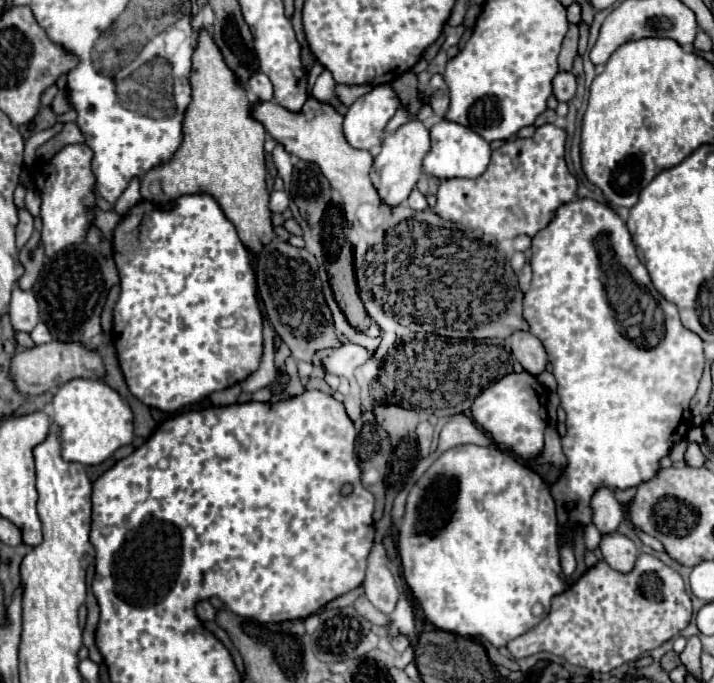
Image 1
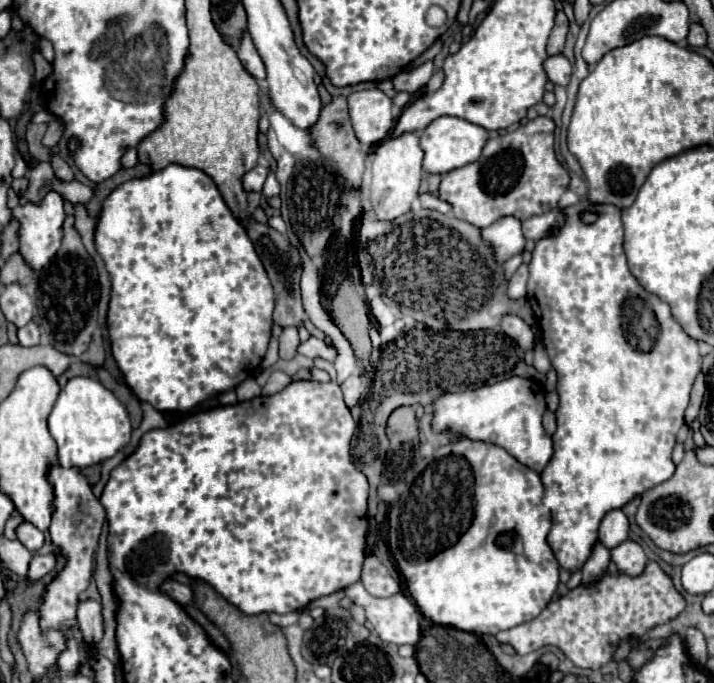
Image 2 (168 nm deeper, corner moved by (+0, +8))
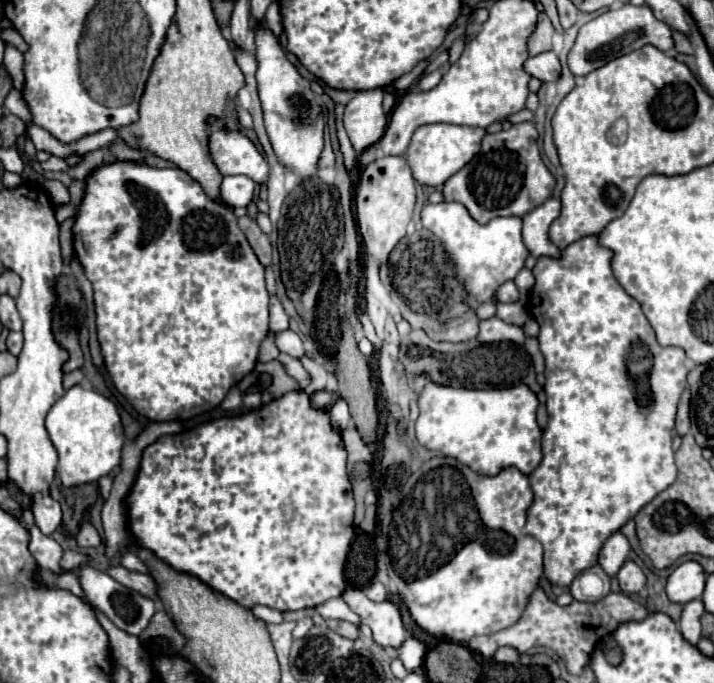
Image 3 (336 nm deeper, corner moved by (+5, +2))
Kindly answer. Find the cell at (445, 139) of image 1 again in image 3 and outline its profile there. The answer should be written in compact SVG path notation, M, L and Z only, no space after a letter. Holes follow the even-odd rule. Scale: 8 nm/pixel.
M446 123L418 127L406 151L406 161L412 169L414 179L420 185L430 185L430 187L444 185L448 177L460 171L480 151L480 143L484 135L486 129L480 127L462 127L462 125L446 125Z

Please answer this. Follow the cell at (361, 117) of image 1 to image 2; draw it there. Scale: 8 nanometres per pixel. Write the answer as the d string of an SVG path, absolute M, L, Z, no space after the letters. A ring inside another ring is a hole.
M363 89L349 95L349 117L361 145L373 147L381 143L391 127L391 99L379 89Z

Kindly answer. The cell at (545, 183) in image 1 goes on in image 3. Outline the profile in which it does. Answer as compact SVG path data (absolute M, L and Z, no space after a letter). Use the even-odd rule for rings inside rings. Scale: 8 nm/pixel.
M518 123L506 131L486 135L482 151L444 183L444 201L466 205L470 215L482 225L494 217L522 217L530 213L550 197L556 185L552 173L542 163L536 141L538 131L532 123Z

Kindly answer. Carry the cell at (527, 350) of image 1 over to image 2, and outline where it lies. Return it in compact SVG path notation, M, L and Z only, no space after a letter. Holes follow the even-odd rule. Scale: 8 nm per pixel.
M505 315L501 321L501 329L505 335L509 335L513 341L517 341L517 345L521 349L533 349L535 347L535 339L533 339L533 331L531 327L517 315Z

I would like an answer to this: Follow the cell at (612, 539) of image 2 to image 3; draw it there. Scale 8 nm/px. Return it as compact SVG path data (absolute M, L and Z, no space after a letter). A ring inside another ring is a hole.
M618 531L614 533L602 547L600 557L598 557L598 565L606 571L608 577L616 577L616 573L620 571L620 567L624 565L624 561L628 559L630 553L630 543L628 539Z

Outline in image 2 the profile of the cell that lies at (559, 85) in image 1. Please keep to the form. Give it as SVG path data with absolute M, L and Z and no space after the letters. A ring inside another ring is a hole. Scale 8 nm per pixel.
M555 55L555 57L549 57L547 61L545 61L545 73L547 73L547 77L549 77L549 81L553 81L555 85L567 85L569 83L569 79L571 79L571 73L573 73L573 69L571 69L571 63L567 61L567 57L565 55Z

